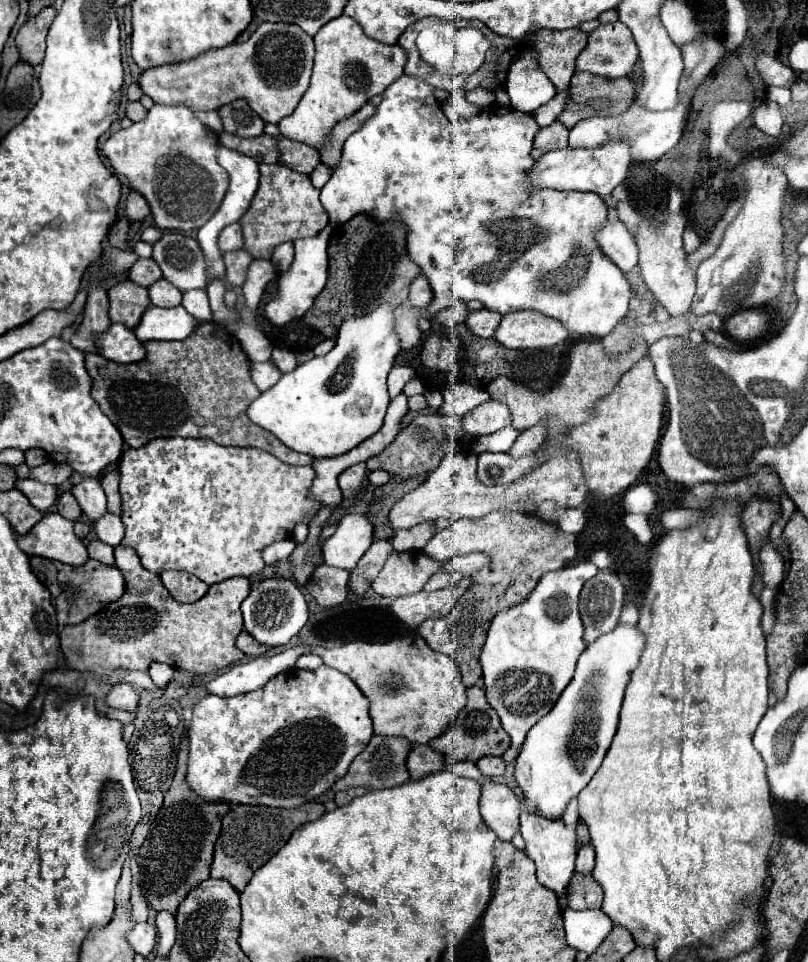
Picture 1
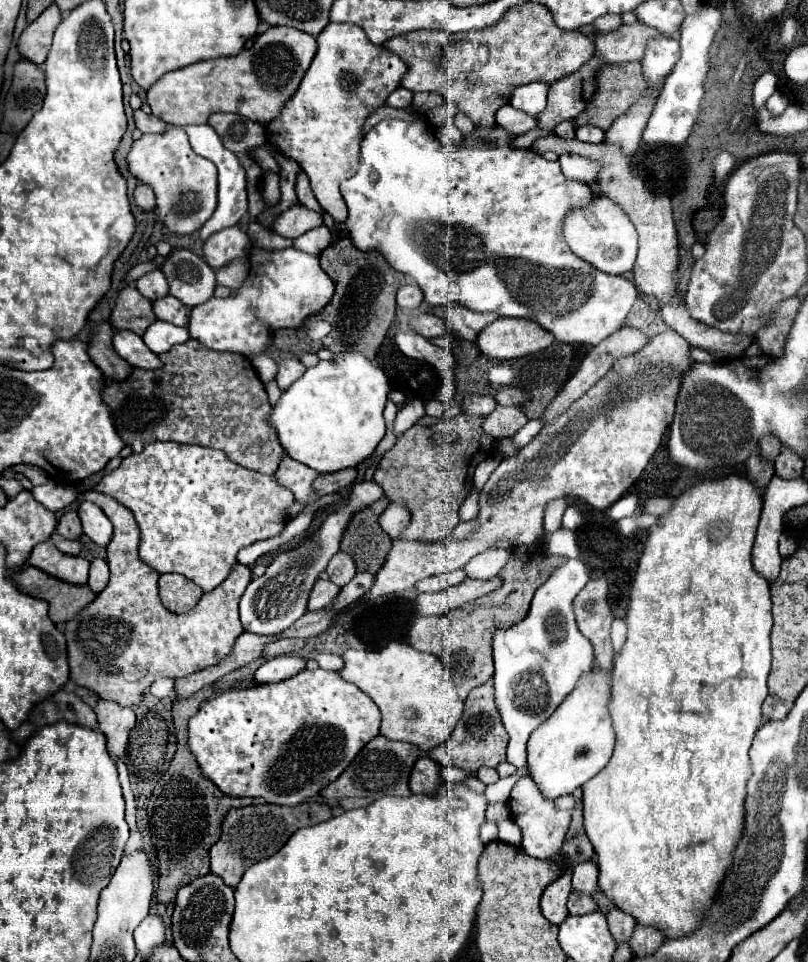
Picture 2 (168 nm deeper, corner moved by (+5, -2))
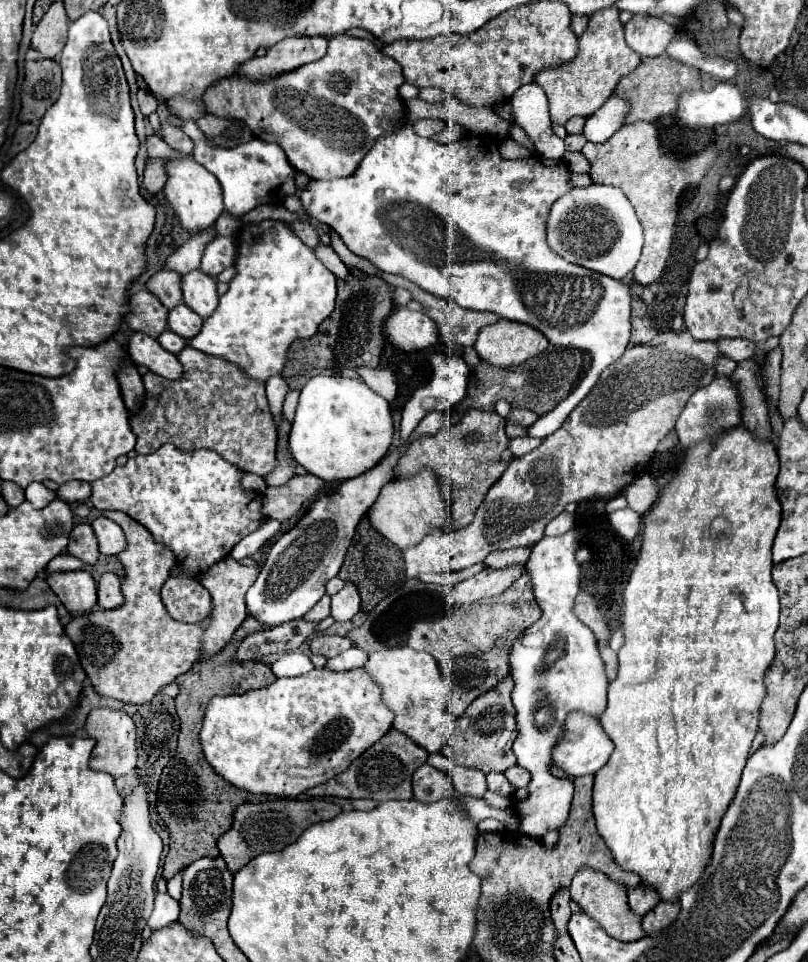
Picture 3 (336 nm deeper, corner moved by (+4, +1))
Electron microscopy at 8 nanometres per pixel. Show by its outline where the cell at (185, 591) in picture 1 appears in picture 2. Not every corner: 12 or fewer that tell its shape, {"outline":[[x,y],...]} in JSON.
{"outline":[[165,573],[159,597],[171,613],[191,611],[203,591],[183,575]]}

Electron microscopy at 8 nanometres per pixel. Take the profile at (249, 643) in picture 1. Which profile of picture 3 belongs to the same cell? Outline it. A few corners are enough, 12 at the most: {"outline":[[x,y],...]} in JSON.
{"outline":[[318,634],[310,652],[334,658],[352,642],[344,636]]}

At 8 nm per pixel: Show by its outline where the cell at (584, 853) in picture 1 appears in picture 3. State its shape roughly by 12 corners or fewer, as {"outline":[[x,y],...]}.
{"outline":[[582,866],[572,900],[620,942],[642,938],[626,888]]}

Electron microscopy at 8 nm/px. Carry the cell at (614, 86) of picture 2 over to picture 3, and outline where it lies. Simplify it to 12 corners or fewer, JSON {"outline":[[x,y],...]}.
{"outline":[[666,54],[642,58],[614,88],[624,124],[674,112],[700,72]]}

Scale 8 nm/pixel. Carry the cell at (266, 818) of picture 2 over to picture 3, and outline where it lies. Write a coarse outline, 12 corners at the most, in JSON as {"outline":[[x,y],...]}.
{"outline":[[326,800],[242,804],[218,840],[236,874],[312,824],[340,814]]}

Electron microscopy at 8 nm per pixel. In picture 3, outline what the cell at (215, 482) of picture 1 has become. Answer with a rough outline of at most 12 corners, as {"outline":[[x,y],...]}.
{"outline":[[162,444],[94,480],[200,578],[266,522],[214,450]]}

